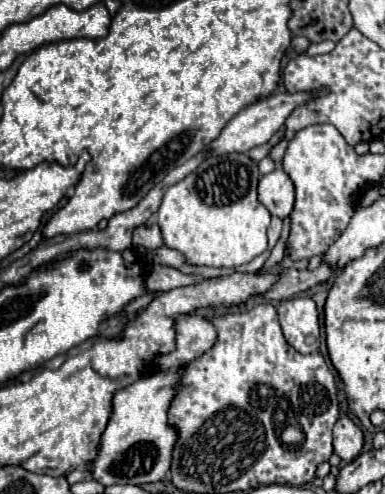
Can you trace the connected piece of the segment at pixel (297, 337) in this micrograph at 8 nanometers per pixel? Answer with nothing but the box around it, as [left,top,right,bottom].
[278,296,320,354]

